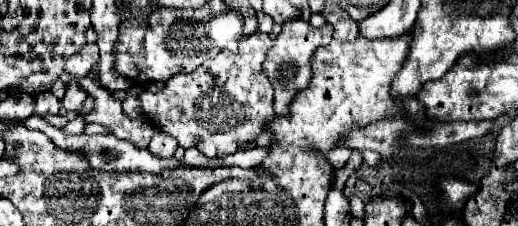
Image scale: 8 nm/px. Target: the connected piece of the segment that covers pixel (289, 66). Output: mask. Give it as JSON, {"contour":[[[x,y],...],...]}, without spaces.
{"contour":[[[291,19],[283,23],[281,33],[273,41],[271,51],[267,53],[267,59],[263,63],[263,69],[267,71],[273,87],[275,87],[275,113],[287,115],[289,113],[289,103],[293,95],[301,89],[305,89],[311,81],[311,55],[315,53],[317,47],[331,43],[333,39],[333,25],[325,23],[323,27],[313,27],[303,19]]]}

